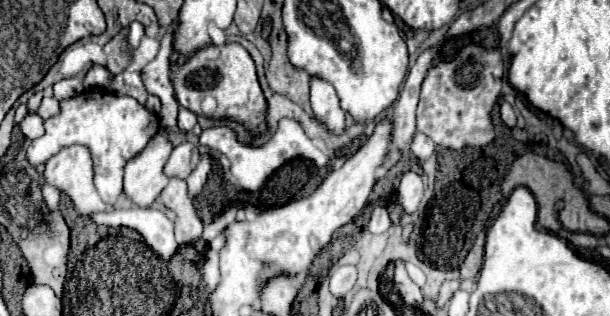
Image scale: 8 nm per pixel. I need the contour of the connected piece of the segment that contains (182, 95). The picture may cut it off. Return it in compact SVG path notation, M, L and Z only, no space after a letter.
M236 42L224 46L206 46L194 52L188 60L176 62L178 54L172 54L172 84L176 100L182 108L212 120L236 120L250 134L260 136L266 132L266 98L260 88L256 66L250 54Z

